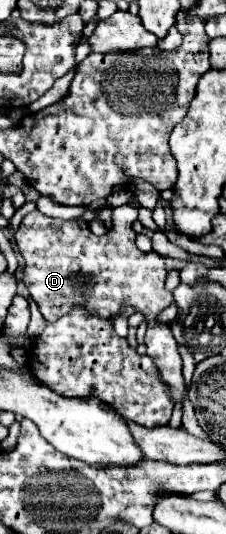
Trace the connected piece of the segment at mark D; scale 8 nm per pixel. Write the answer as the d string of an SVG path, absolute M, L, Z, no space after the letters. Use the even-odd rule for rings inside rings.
M126 204L117 207L113 211L110 232L104 236L94 236L88 230L88 224L82 220L58 220L44 216L40 210L26 214L16 232L18 252L24 258L22 282L48 322L56 322L80 302L84 302L84 306L92 306L92 310L96 310L96 314L102 318L114 318L126 306L142 312L148 324L148 356L154 360L160 382L170 388L170 398L176 404L182 402L186 392L182 358L168 326L156 322L156 316L172 304L172 292L164 288L164 258L154 252L144 254L136 250L132 224L137 219L138 208L135 206Z

